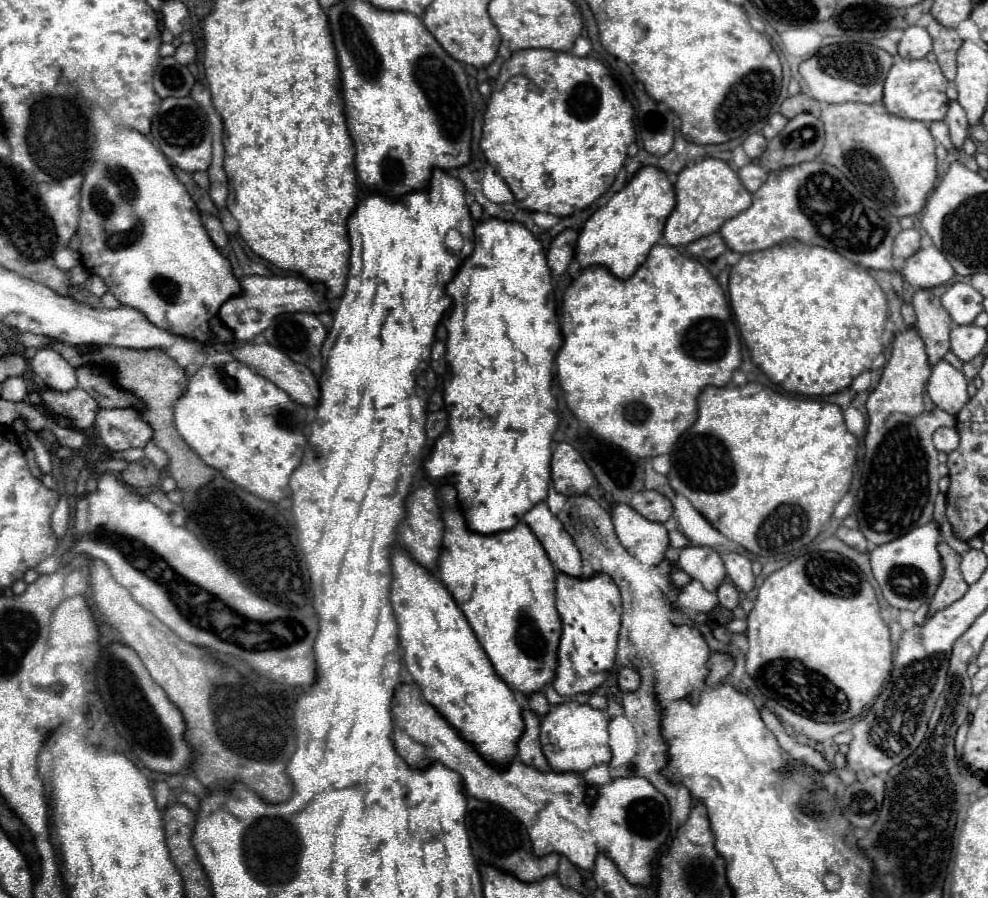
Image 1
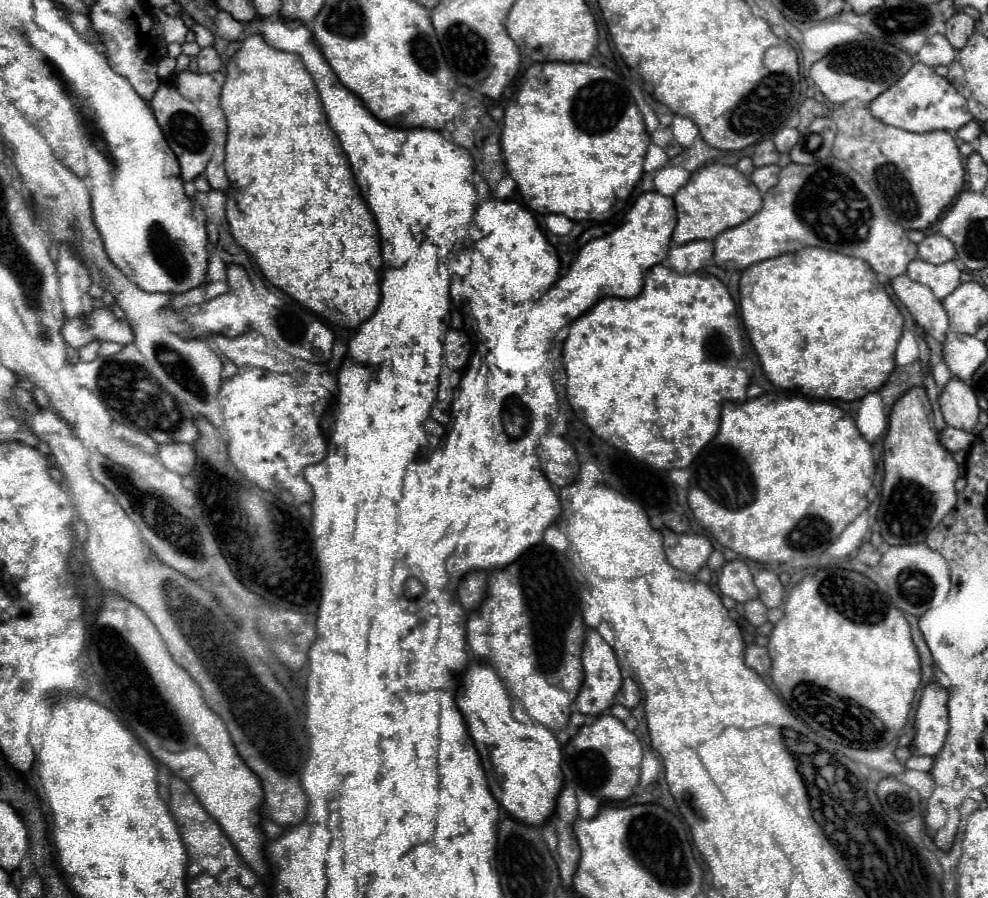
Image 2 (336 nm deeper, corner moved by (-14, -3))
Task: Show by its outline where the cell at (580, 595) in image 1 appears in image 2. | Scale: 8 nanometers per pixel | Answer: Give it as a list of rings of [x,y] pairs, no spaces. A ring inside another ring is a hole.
[[[594,629],[588,631],[584,653],[582,653],[582,665],[584,665],[586,679],[584,679],[584,685],[582,685],[582,689],[578,693],[578,699],[576,699],[574,707],[584,715],[600,715],[602,711],[606,711],[608,707],[614,705],[616,693],[622,687],[622,675],[620,675],[620,669],[618,669],[612,647]]]

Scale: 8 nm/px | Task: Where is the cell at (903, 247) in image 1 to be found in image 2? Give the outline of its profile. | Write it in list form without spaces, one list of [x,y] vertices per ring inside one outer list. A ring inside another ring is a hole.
[[[928,235],[922,243],[918,243],[918,255],[928,263],[940,265],[956,259],[956,247],[942,235]]]

